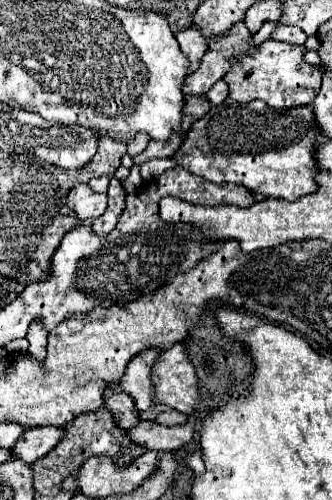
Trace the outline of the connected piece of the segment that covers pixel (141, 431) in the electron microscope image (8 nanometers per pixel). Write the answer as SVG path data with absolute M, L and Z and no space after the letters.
M189 417L185 425L175 425L175 427L157 425L153 421L139 421L133 429L127 431L127 437L131 437L131 441L151 451L175 451L191 441L193 425L195 425L193 417Z

